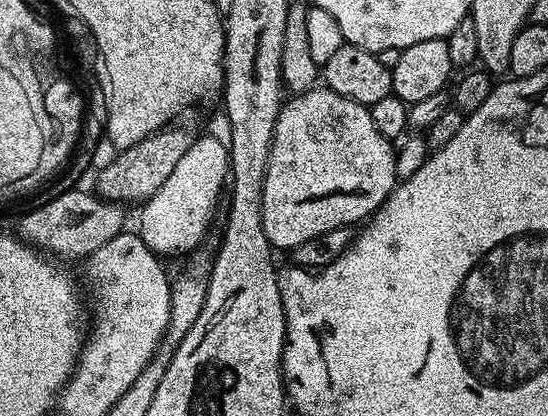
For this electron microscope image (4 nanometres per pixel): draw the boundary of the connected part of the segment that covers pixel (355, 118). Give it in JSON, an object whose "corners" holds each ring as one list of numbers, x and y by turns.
{"corners":[[317,85,311,91,302,92,301,95,292,95,289,100,289,103,287,100,281,106,278,121,274,125,272,148,270,149,264,188,262,189,262,225,266,229,266,237,272,242,273,248,276,249,280,249,280,247,285,247,285,249,297,247,302,245,302,241,310,241,314,237,322,237,326,233,330,233,330,229,363,224,365,220,376,214,378,208,383,207,398,182,393,140,382,137,382,133,378,133,377,127,374,126,374,117,370,117,368,108,358,101,350,101,350,97,342,97,338,93,334,93,330,88,323,85]]}

